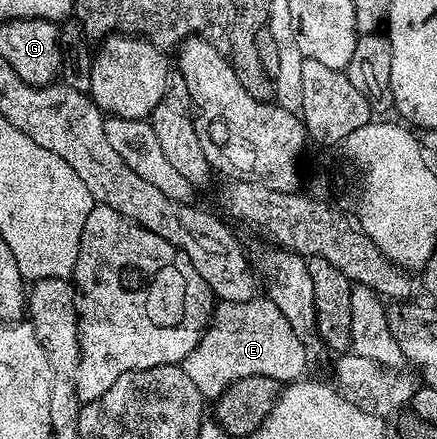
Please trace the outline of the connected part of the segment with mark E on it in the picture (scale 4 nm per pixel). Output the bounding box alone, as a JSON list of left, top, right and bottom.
[182,297,308,401]

